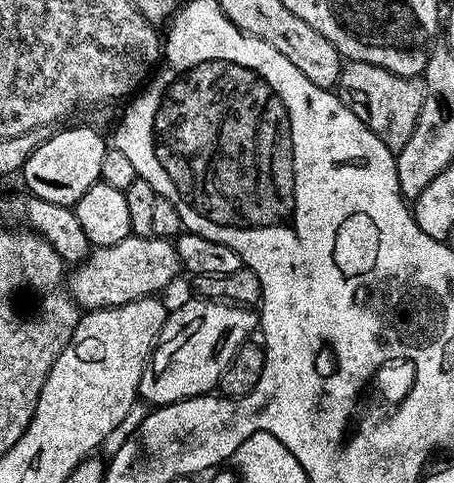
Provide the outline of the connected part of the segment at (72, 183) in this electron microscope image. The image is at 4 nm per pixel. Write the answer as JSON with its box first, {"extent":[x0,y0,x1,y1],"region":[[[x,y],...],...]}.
{"extent":[21,125,109,206],"region":[[[75,125],[72,129],[63,129],[40,141],[38,147],[29,155],[23,164],[21,178],[27,184],[26,192],[32,197],[45,199],[45,203],[61,203],[74,206],[99,182],[101,175],[101,159],[105,159],[105,151],[109,148],[109,141],[102,137],[95,129],[87,125]]]}

